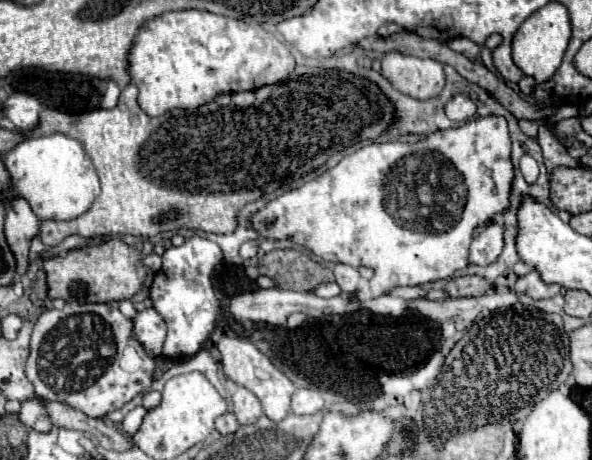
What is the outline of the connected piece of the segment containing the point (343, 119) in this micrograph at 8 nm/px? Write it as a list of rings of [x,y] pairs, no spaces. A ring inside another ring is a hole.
[[[296,66],[294,74],[290,76],[288,82],[284,84],[272,84],[272,86],[262,86],[256,90],[256,102],[250,108],[236,108],[234,104],[230,106],[218,106],[216,102],[204,104],[192,112],[186,110],[170,110],[162,116],[148,116],[140,104],[138,104],[138,88],[134,84],[128,84],[116,104],[116,108],[104,110],[104,108],[96,108],[90,112],[82,112],[82,114],[68,114],[68,112],[60,112],[54,108],[46,108],[42,110],[42,126],[38,126],[38,130],[28,132],[28,134],[54,134],[54,132],[64,132],[72,138],[78,138],[86,152],[90,154],[90,158],[94,160],[94,166],[98,170],[98,178],[102,184],[102,192],[100,196],[94,200],[94,206],[90,206],[90,210],[86,214],[82,214],[80,218],[68,220],[68,222],[42,222],[40,224],[40,238],[46,246],[56,246],[60,244],[64,238],[72,236],[72,234],[80,234],[86,238],[92,236],[118,236],[118,234],[132,234],[132,236],[156,236],[158,232],[164,230],[180,230],[180,228],[192,228],[192,230],[202,230],[202,232],[214,232],[214,234],[230,234],[236,230],[236,216],[240,212],[240,208],[244,208],[248,202],[256,200],[258,194],[266,194],[266,192],[274,192],[276,188],[282,188],[298,178],[302,178],[308,172],[318,170],[322,164],[326,164],[328,158],[334,156],[334,152],[340,152],[356,142],[362,140],[374,140],[378,138],[382,132],[386,132],[396,120],[396,108],[394,104],[388,100],[388,96],[370,80],[350,74],[350,72],[342,72],[342,70],[326,70],[326,68],[310,68],[310,66]]]

